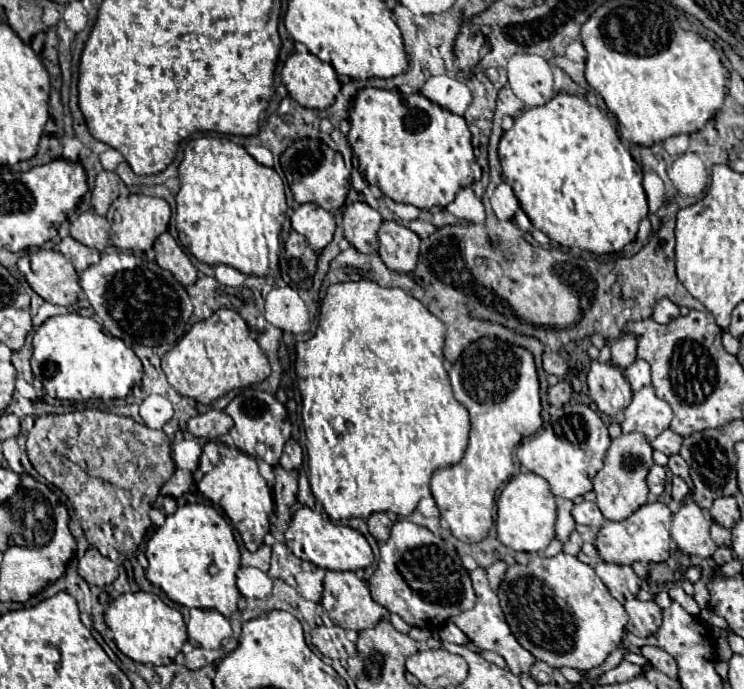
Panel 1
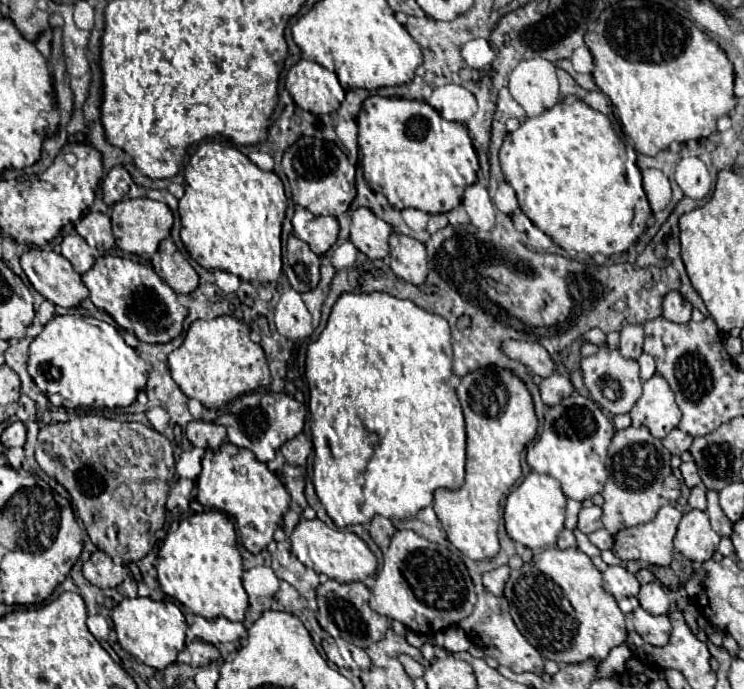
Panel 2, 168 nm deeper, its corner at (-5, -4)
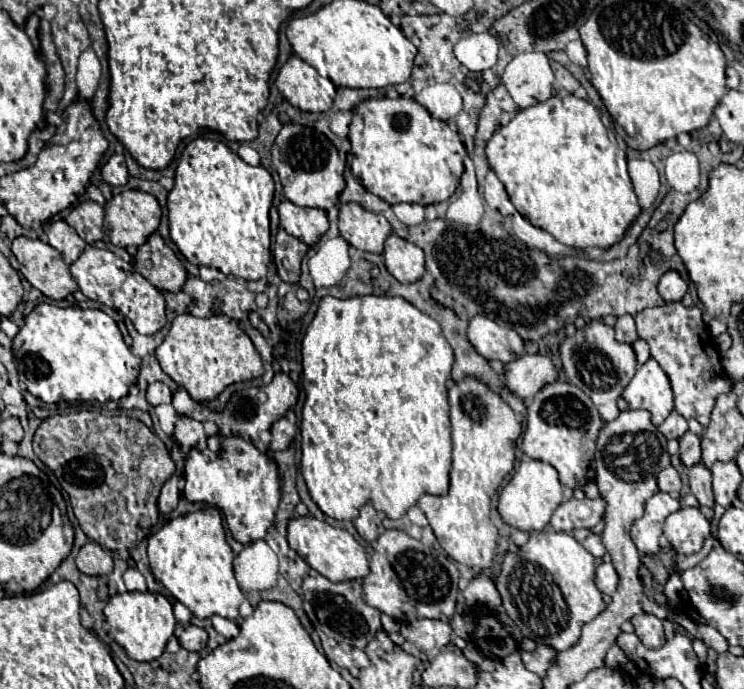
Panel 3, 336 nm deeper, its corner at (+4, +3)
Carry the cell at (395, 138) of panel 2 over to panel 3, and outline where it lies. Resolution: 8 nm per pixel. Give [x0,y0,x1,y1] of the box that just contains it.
[348,99,466,205]

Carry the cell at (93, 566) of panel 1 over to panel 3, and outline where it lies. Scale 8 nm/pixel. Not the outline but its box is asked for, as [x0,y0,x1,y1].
[76,543,114,575]

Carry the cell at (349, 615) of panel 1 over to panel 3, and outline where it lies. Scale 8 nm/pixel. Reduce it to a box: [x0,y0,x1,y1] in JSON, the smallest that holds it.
[302,575,382,649]

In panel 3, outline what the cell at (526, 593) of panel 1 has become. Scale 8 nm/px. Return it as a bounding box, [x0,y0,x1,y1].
[496,531,606,651]

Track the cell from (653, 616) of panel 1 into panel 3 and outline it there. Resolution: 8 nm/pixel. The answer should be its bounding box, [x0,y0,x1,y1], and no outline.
[630,613,666,649]

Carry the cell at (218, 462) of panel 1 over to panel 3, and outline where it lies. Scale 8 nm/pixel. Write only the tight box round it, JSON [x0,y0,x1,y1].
[184,437,280,543]

